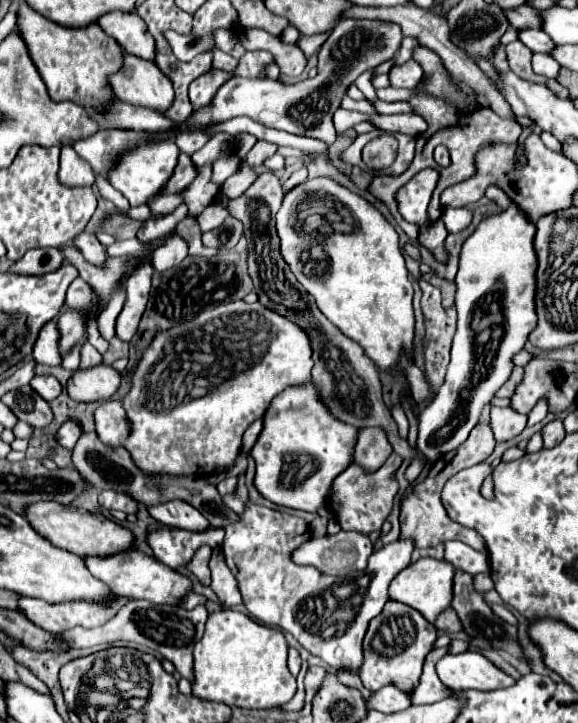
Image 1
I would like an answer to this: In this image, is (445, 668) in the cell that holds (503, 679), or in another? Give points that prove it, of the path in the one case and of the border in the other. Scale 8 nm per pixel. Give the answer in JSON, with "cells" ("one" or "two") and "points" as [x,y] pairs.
{"cells":"one","points":[[466,660]]}

